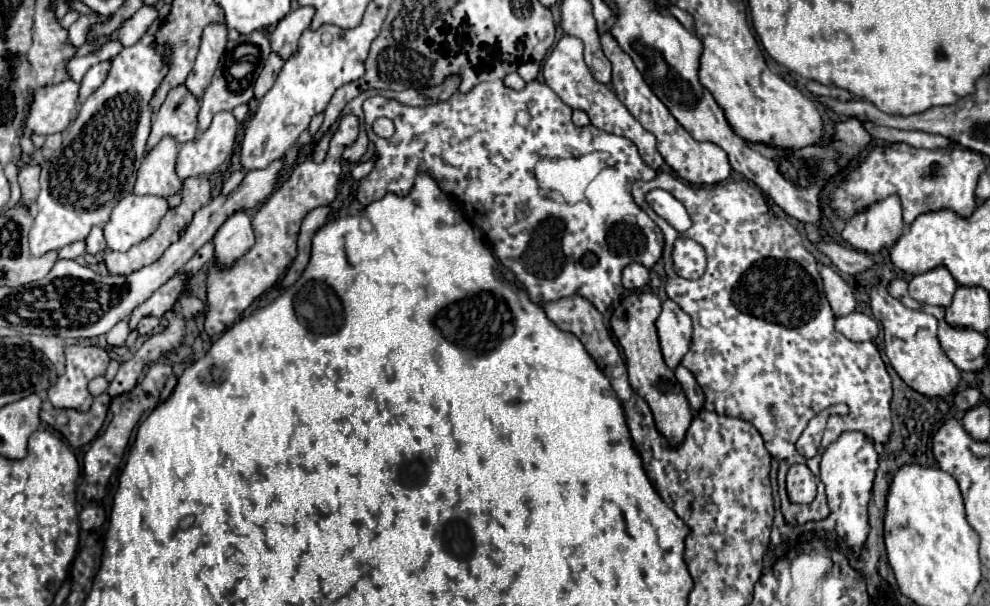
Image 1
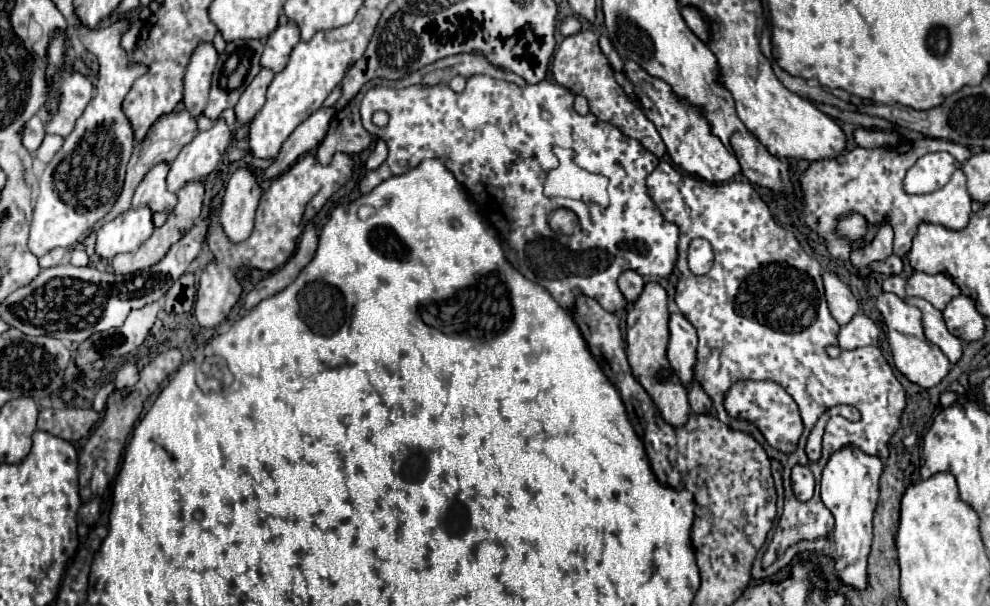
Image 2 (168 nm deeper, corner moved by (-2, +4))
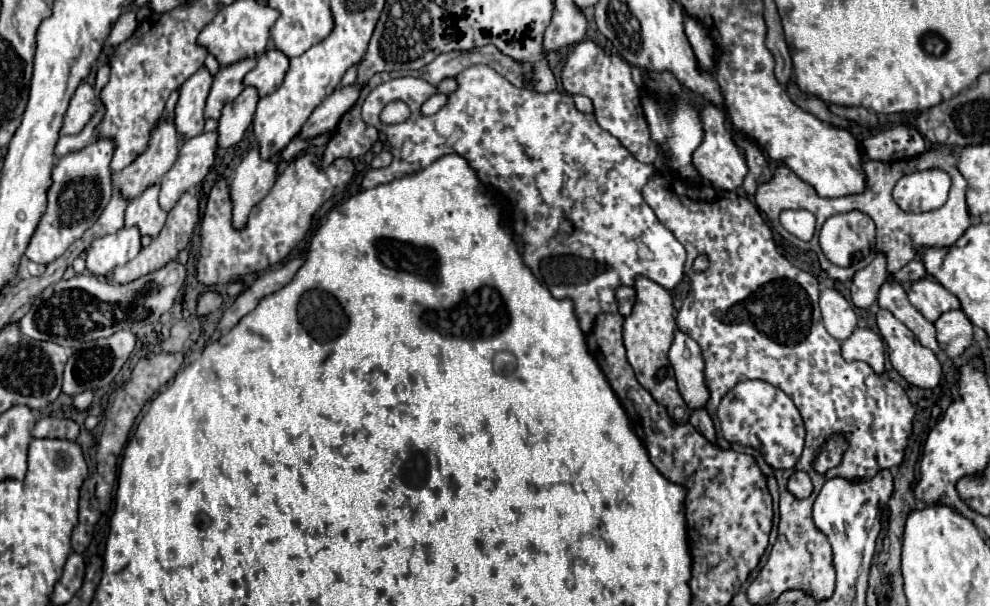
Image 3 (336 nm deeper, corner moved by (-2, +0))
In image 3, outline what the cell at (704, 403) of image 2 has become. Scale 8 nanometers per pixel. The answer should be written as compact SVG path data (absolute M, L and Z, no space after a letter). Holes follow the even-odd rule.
M698 408L698 410L692 410L690 414L690 424L700 432L704 434L710 442L716 442L716 436L714 436L714 426L712 426L712 420L706 412L706 408Z

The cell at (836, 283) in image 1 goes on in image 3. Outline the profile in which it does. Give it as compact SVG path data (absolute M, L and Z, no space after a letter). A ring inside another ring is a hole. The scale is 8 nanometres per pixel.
M826 288L820 294L820 310L822 310L822 320L826 330L836 338L836 340L846 340L852 330L856 328L856 312L848 304L848 300L834 288Z

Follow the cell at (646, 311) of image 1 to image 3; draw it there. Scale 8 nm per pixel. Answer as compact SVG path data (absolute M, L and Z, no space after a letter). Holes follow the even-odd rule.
M644 276L636 278L634 288L636 288L636 304L632 308L632 314L624 320L624 346L628 362L634 368L638 382L652 394L652 398L660 406L668 410L668 416L678 424L686 424L690 418L690 408L686 406L686 402L682 400L676 388L674 370L668 362L668 350L674 338L674 328L676 328L676 322L672 316L674 314L672 298L666 292L666 288L662 288L660 284Z

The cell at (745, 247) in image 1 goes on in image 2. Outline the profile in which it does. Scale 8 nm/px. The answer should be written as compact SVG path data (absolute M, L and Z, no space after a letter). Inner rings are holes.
M660 162L648 176L646 186L662 216L680 228L678 270L682 272L682 278L676 286L676 304L684 318L698 330L700 344L698 362L694 368L696 382L710 396L714 404L712 414L722 424L750 434L762 444L770 458L780 460L784 466L786 500L778 522L780 530L774 532L774 538L762 558L762 566L768 568L792 544L800 540L830 538L834 530L834 518L826 506L822 506L818 490L808 502L796 500L788 482L790 468L796 464L808 466L818 488L820 472L824 470L830 454L836 452L834 448L856 446L864 454L878 456L882 462L886 462L890 454L888 442L900 428L900 416L906 408L906 394L878 346L864 346L852 352L842 350L836 358L830 358L828 348L838 344L838 322L830 316L826 306L822 268L816 258L810 258L800 248L790 230L778 226L772 220L768 206L750 184L710 184L690 174L678 172L668 162ZM694 238L706 238L714 250L714 268L710 268L710 272L704 276L692 276L690 268L686 266L688 246ZM748 378L778 382L798 404L804 420L804 434L794 454L772 450L754 424L734 420L726 414L722 404L726 390L734 382ZM838 404L858 408L862 420L850 424L850 440L824 440L822 458L820 462L812 464L804 452L806 438L818 422L818 416Z

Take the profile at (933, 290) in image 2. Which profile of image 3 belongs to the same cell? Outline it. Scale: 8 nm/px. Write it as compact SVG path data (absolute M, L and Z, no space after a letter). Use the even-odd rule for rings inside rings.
M928 276L910 286L908 300L930 322L936 322L948 310L960 308L960 300L952 292L948 292L940 282Z

